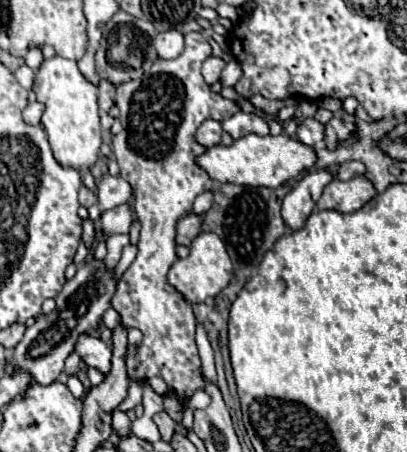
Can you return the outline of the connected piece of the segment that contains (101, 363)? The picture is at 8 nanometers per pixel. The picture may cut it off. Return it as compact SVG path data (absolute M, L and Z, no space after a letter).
M87 333L79 335L75 343L75 353L89 365L99 369L101 373L107 373L111 367L111 349L105 345L99 337L91 337Z

